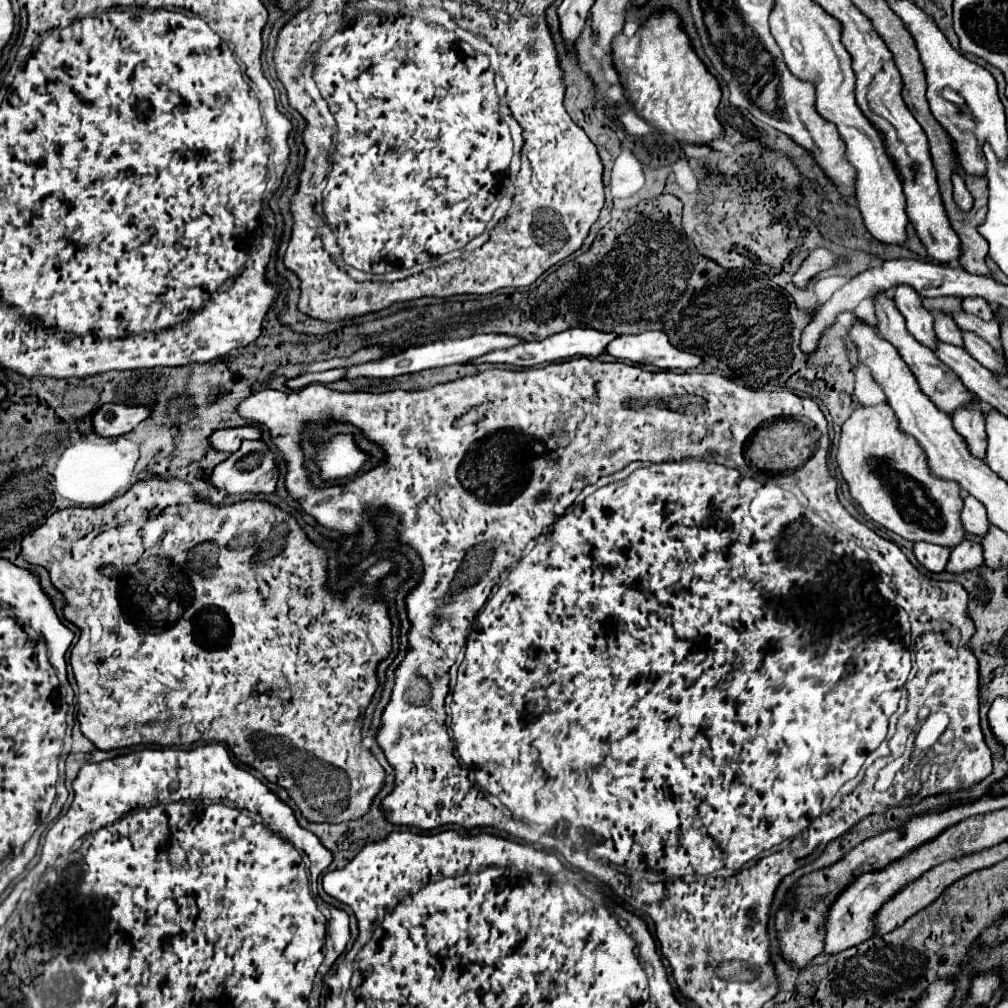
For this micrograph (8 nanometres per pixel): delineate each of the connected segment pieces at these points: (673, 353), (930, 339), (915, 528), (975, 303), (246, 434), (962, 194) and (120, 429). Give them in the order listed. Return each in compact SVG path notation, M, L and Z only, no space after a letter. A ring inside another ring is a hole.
M663 332L619 336L607 346L605 352L633 364L657 366L663 370L693 370L703 364L699 356L675 348Z
M895 286L893 300L897 310L907 320L907 330L925 346L935 348L935 332L933 332L933 318L931 312L923 306L921 296L911 286Z
M881 402L875 406L857 406L857 410L853 410L853 414L841 426L835 460L841 470L843 480L849 486L853 500L861 504L861 508L873 522L879 522L887 530L911 542L923 540L923 542L953 548L965 538L965 530L959 520L959 510L963 502L959 496L959 486L955 482L933 478L929 474L927 460L923 458L923 450L919 450L919 444L915 442L915 438L907 438L905 434L899 432L897 418L889 402Z
M965 298L963 300L963 310L969 312L969 314L979 316L983 320L993 320L995 318L995 314L991 310L991 304L987 300L983 300L983 298Z
M241 426L241 428L223 428L209 436L209 446L215 452L235 452L239 450L243 440L259 440L261 430L253 426Z
M955 172L951 176L951 182L953 182L953 198L955 198L955 204L961 208L961 210L971 210L973 206L973 198L965 186L965 180L963 176L959 176L959 172Z
M103 404L91 414L91 424L99 436L123 436L137 428L149 410L143 406L125 406L125 404Z

